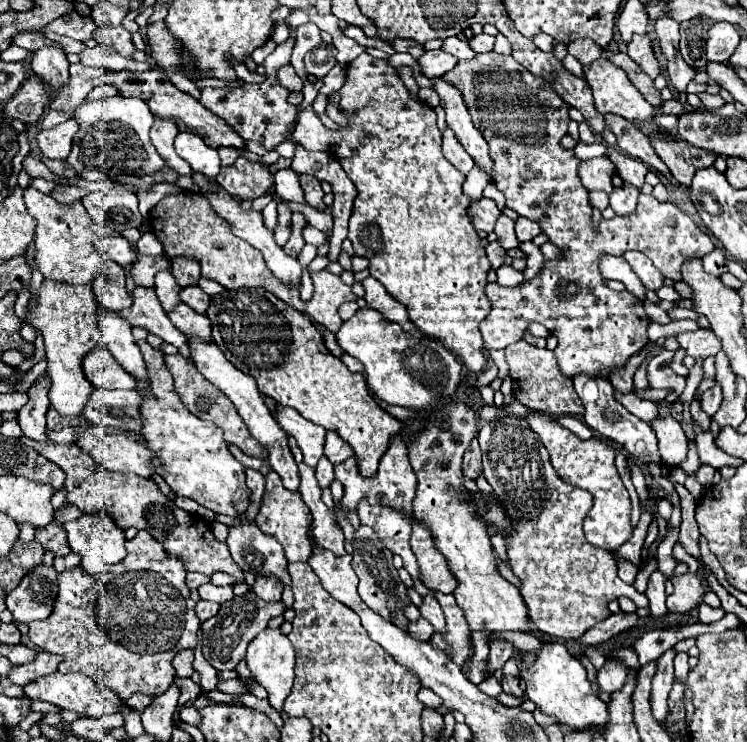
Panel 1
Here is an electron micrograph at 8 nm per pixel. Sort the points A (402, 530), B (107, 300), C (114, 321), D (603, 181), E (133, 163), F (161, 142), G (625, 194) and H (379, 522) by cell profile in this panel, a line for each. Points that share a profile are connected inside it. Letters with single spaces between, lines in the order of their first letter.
A H
B
C
D
E
F
G

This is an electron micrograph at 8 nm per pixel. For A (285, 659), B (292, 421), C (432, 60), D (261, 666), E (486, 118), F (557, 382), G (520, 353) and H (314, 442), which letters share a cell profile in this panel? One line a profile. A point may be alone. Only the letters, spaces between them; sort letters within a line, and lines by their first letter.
A D
B H
C
E
F G

